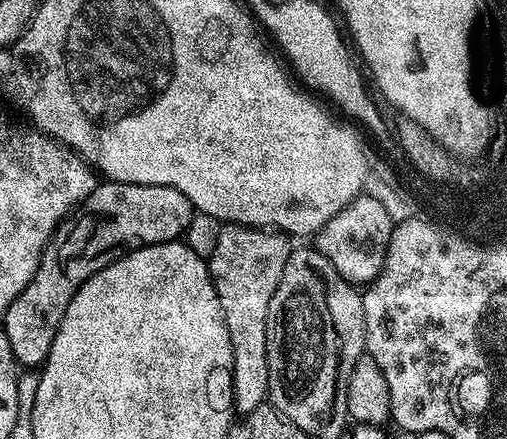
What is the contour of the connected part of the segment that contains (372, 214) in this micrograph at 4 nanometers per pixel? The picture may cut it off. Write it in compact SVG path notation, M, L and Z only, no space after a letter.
M359 196L336 212L336 216L332 216L332 220L328 220L328 224L318 230L316 249L326 257L328 264L332 264L332 268L336 268L336 272L340 272L345 282L355 288L362 288L373 282L382 271L390 234L395 225L379 200Z

